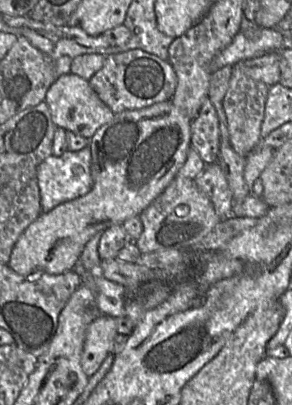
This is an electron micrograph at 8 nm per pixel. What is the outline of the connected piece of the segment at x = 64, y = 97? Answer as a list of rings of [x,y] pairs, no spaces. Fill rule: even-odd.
[[[74,74],[58,77],[47,90],[44,102],[49,107],[52,121],[56,127],[69,130],[88,140],[101,126],[110,122],[114,117],[114,113],[98,97],[89,82]]]

